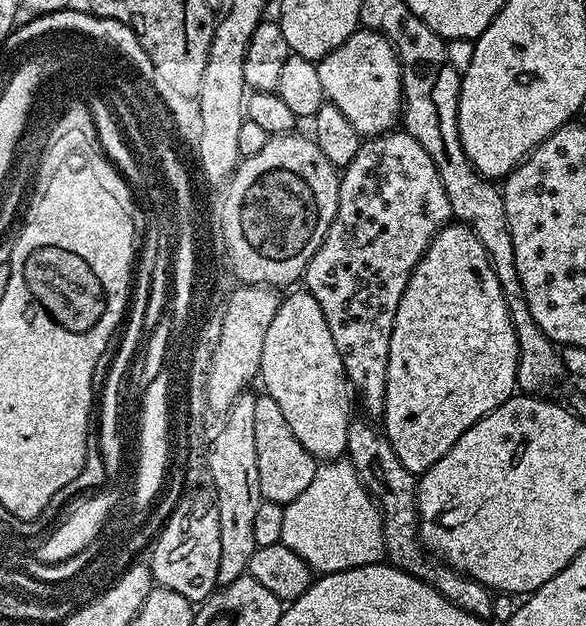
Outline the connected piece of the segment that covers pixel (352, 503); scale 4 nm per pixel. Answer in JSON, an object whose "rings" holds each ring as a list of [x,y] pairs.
{"rings":[[[328,460],[317,465],[306,492],[284,506],[279,543],[290,548],[317,575],[362,568],[385,557],[380,508],[360,483],[348,460]]]}

